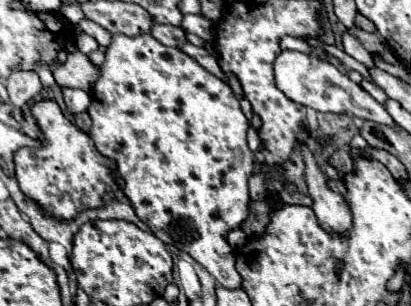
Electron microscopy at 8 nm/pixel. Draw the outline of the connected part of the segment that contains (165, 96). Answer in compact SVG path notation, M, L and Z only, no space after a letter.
M114 34L112 42L106 48L106 60L100 68L100 76L94 84L92 90L92 106L90 106L90 118L92 118L92 128L90 134L96 142L96 148L100 150L100 154L104 154L106 158L112 158L118 166L118 174L124 180L124 194L130 198L138 218L142 222L146 222L146 226L152 230L152 234L156 238L160 238L166 244L176 246L178 250L190 254L198 264L202 264L220 286L228 288L228 290L236 290L242 286L242 278L234 268L234 256L232 256L232 248L226 242L226 236L232 228L238 228L246 218L248 218L248 178L252 176L254 170L254 154L246 144L246 130L248 130L248 120L240 110L240 104L232 92L232 88L228 84L224 84L222 80L218 80L216 76L212 76L208 70L204 70L196 60L192 60L190 56L186 56L184 52L176 50L176 48L168 48L160 42L156 42L150 34L140 34L140 36L124 36L124 34Z

